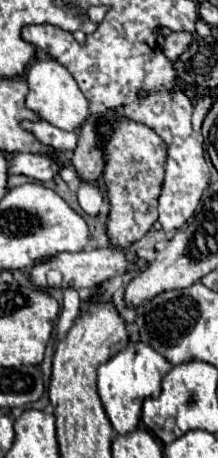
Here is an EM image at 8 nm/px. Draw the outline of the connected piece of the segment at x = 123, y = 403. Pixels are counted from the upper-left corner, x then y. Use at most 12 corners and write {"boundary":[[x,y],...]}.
{"boundary":[[129,344],[97,370],[97,390],[117,434],[133,432],[145,398],[173,366]]}

